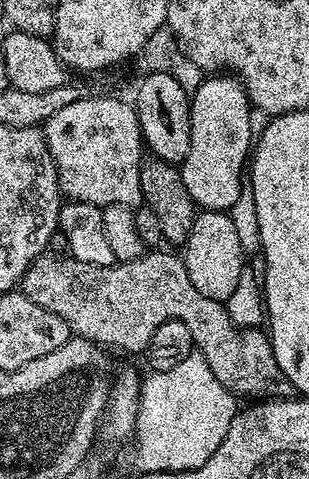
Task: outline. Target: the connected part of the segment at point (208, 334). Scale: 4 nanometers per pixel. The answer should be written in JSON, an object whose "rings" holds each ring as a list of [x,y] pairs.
{"rings":[[[52,251],[34,259],[24,273],[22,291],[38,307],[46,307],[46,311],[54,311],[75,336],[94,341],[101,347],[113,345],[124,353],[143,354],[147,350],[154,331],[167,321],[181,321],[190,330],[193,346],[206,359],[210,371],[237,398],[264,399],[269,395],[276,395],[282,386],[284,376],[274,359],[271,336],[260,327],[241,327],[228,316],[223,301],[208,299],[194,287],[187,274],[183,256],[172,253],[145,252],[143,257],[133,261],[121,261],[115,265],[98,267],[98,263],[82,263],[70,255],[55,257]]]}

